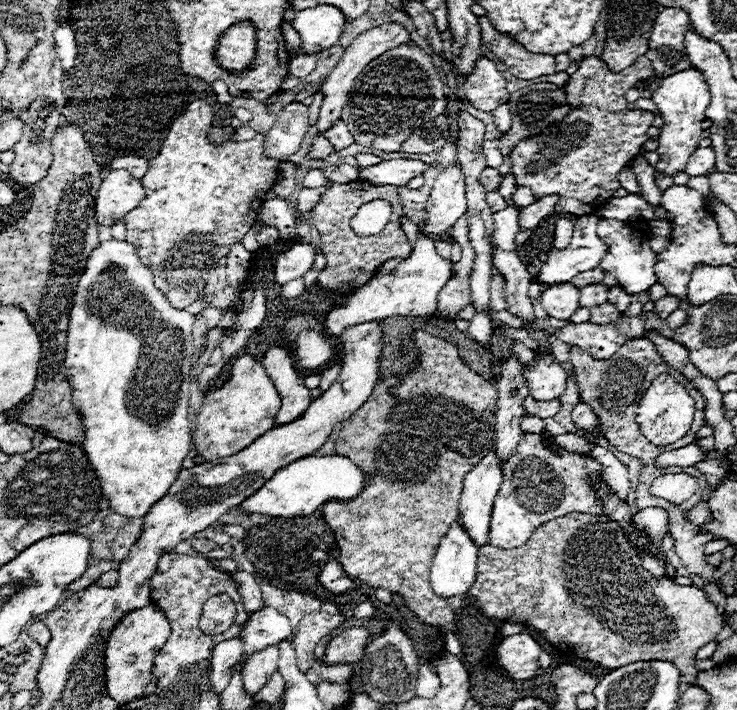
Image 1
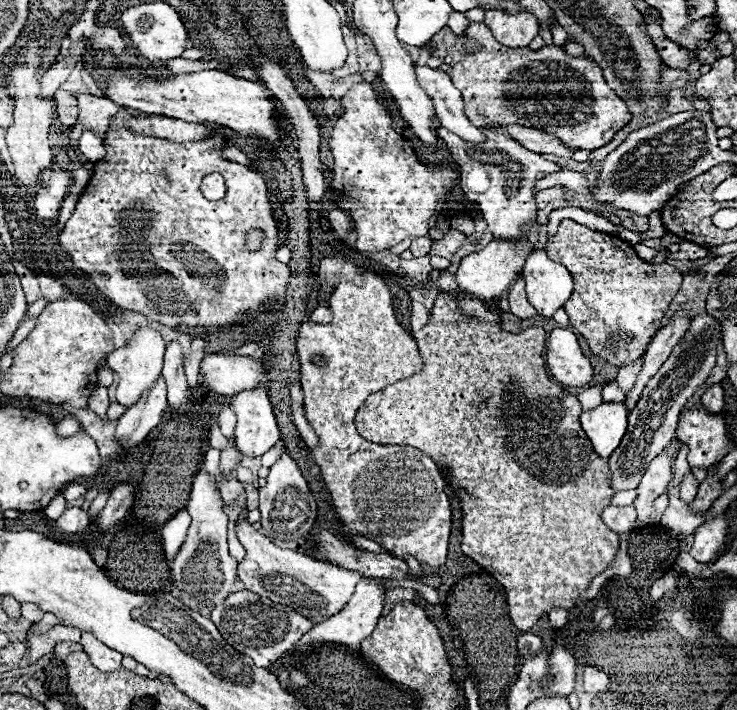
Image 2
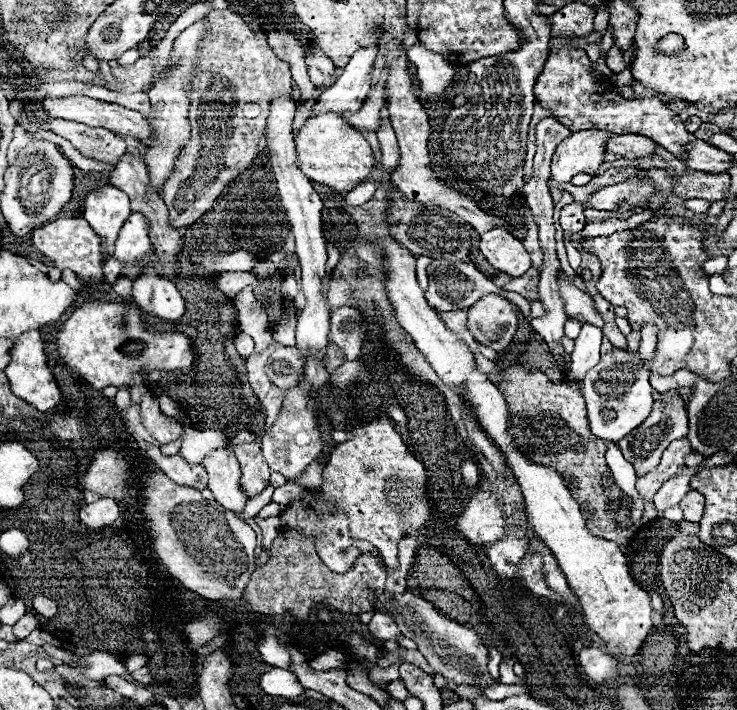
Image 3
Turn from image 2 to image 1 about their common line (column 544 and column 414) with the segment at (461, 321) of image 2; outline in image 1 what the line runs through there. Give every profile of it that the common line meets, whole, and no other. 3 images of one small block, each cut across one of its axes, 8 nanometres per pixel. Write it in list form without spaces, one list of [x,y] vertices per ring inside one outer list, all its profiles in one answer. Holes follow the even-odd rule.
[[[422,330],[412,332],[410,338],[418,350],[416,370],[380,380],[368,402],[364,402],[352,418],[342,422],[342,430],[336,440],[336,454],[352,458],[352,462],[366,472],[364,490],[352,500],[326,502],[322,512],[334,532],[340,550],[340,564],[348,576],[358,578],[372,588],[396,592],[404,606],[410,608],[424,624],[456,632],[454,612],[448,606],[448,600],[438,598],[430,586],[430,564],[440,540],[450,530],[452,522],[458,520],[462,482],[466,474],[494,446],[494,410],[498,390],[460,360],[456,346]]]

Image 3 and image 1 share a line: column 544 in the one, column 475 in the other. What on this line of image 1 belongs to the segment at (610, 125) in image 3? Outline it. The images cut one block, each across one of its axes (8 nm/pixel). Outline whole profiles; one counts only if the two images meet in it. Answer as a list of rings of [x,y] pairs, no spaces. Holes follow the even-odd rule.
[[[480,56],[472,74],[466,76],[464,94],[468,102],[482,112],[492,112],[494,108],[508,102],[506,80],[498,72],[496,64],[486,56]]]

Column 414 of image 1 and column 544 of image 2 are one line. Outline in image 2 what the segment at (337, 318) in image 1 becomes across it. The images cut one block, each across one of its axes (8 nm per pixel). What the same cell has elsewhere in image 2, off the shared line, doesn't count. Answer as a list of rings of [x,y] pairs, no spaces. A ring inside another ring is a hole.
[[[548,242],[528,256],[522,278],[530,304],[544,318],[552,318],[572,294],[572,276],[566,266],[548,258],[546,246]]]

